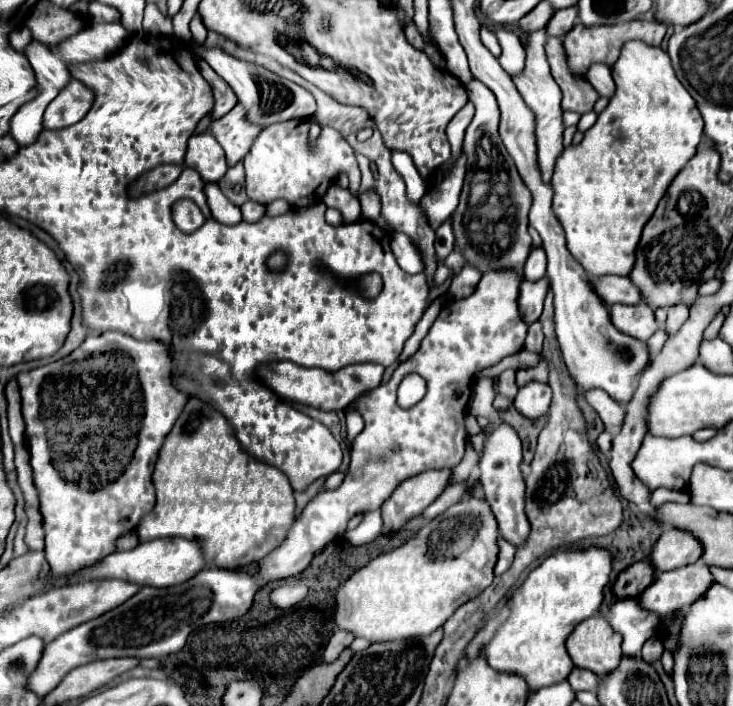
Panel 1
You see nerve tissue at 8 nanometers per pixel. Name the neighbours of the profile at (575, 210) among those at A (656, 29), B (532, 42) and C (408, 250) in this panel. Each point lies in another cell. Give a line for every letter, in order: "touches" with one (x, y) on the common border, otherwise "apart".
A: touches (633, 40)
B: touches (554, 164)
C: apart

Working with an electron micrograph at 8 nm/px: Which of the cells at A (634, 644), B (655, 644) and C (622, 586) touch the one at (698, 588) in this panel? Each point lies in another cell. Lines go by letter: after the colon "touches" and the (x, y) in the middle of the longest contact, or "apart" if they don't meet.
A: touches (647, 609)
B: apart
C: touches (647, 585)

